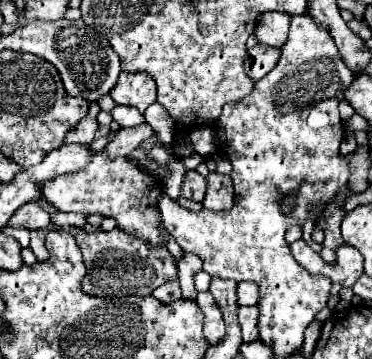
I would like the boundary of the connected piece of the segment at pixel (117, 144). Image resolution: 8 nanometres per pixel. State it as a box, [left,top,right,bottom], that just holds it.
[105,123,153,159]

